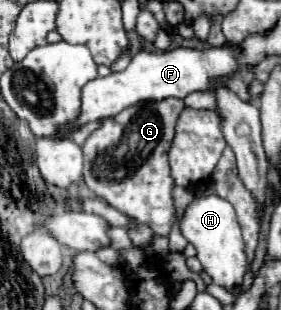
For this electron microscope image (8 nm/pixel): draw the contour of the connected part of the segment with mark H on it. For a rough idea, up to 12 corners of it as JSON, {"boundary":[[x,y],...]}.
{"boundary":[[195,197],[179,229],[213,283],[231,289],[247,271],[235,209]]}

